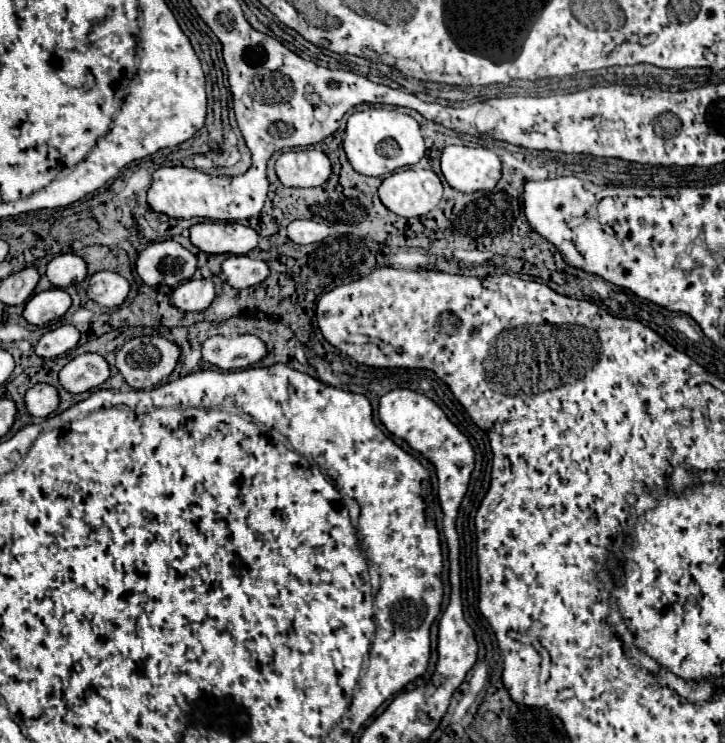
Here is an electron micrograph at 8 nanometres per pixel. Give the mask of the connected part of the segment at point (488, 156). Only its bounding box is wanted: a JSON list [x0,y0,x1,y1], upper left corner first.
[441,145,501,193]

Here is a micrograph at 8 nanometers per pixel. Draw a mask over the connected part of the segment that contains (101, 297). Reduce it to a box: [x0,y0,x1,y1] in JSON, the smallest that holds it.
[87,271,131,309]

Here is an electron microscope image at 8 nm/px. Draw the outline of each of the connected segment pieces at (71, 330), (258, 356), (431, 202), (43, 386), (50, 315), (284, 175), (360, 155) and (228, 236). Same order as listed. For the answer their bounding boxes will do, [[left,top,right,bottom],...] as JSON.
[[35,325,81,359],[201,335,267,371],[379,169,441,217],[25,383,59,417],[23,289,71,325],[275,149,331,187],[343,107,425,175],[191,223,259,255]]

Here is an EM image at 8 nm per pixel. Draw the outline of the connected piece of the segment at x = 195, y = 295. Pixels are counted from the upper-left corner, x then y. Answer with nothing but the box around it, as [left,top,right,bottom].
[171,279,215,311]

